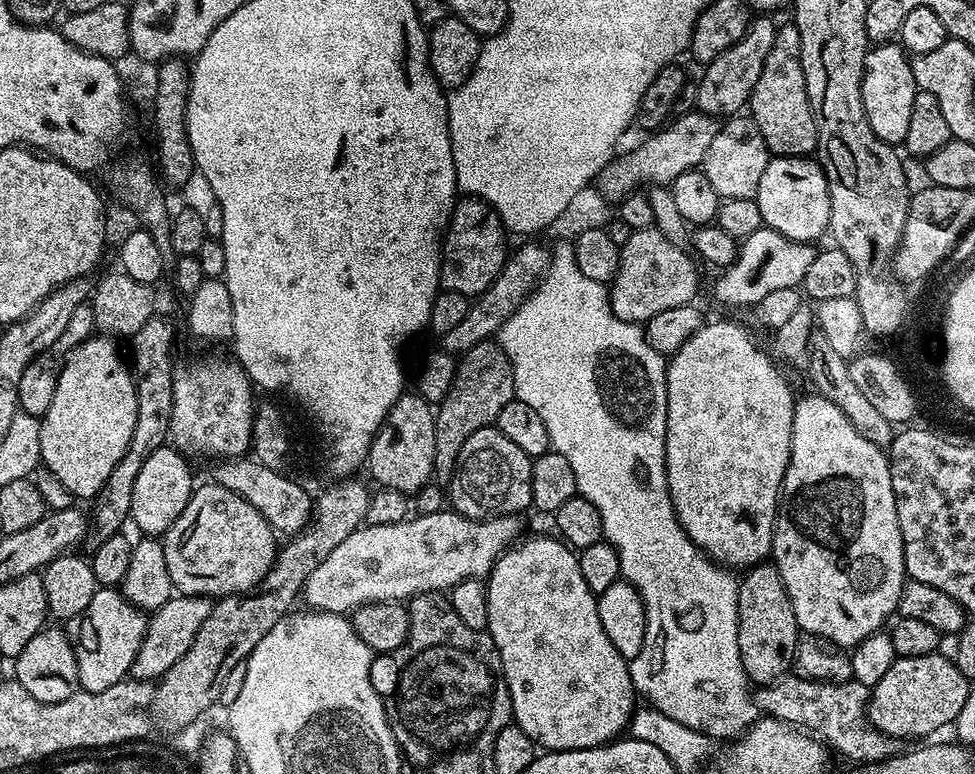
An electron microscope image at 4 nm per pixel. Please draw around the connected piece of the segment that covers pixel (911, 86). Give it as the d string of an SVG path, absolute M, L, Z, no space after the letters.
M889 42L869 47L864 59L862 106L866 110L870 130L874 130L874 134L878 134L882 142L893 146L903 145L917 91L909 53L899 43Z

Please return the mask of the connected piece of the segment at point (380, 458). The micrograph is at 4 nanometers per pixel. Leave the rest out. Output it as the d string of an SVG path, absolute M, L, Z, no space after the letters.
M401 394L388 411L368 451L366 469L380 488L394 488L405 494L415 494L434 476L434 438L436 413L433 405L419 394Z

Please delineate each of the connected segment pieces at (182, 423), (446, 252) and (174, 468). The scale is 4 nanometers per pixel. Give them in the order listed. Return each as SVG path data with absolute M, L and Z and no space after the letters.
M204 356L185 368L175 369L174 414L170 414L168 435L181 453L240 458L251 449L252 423L258 400L252 397L254 385L244 367L239 362L229 360Z
M475 198L457 199L442 241L441 289L469 298L481 296L496 281L510 255L509 249L504 249L504 236L506 237L506 229L500 221L500 215L486 201Z
M165 446L154 450L150 458L142 465L138 478L134 482L134 498L132 499L131 523L141 528L143 535L148 538L163 537L165 532L174 526L174 522L186 510L186 502L190 502L194 491L192 472L188 464L175 447Z

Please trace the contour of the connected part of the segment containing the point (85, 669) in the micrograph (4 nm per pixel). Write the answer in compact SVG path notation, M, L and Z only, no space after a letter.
M97 587L94 598L90 598L90 606L86 606L80 616L66 624L66 633L76 659L79 687L83 691L110 690L110 686L126 679L142 646L148 621L149 617L144 609L133 606L119 587Z

